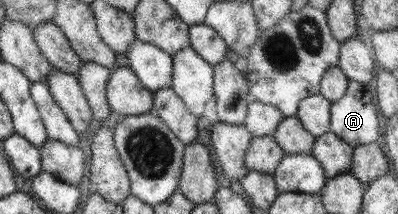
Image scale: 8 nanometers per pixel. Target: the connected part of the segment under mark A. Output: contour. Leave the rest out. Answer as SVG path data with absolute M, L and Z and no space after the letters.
M348 81L343 96L330 102L329 131L352 147L375 142L379 136L379 118L373 100L365 85Z

